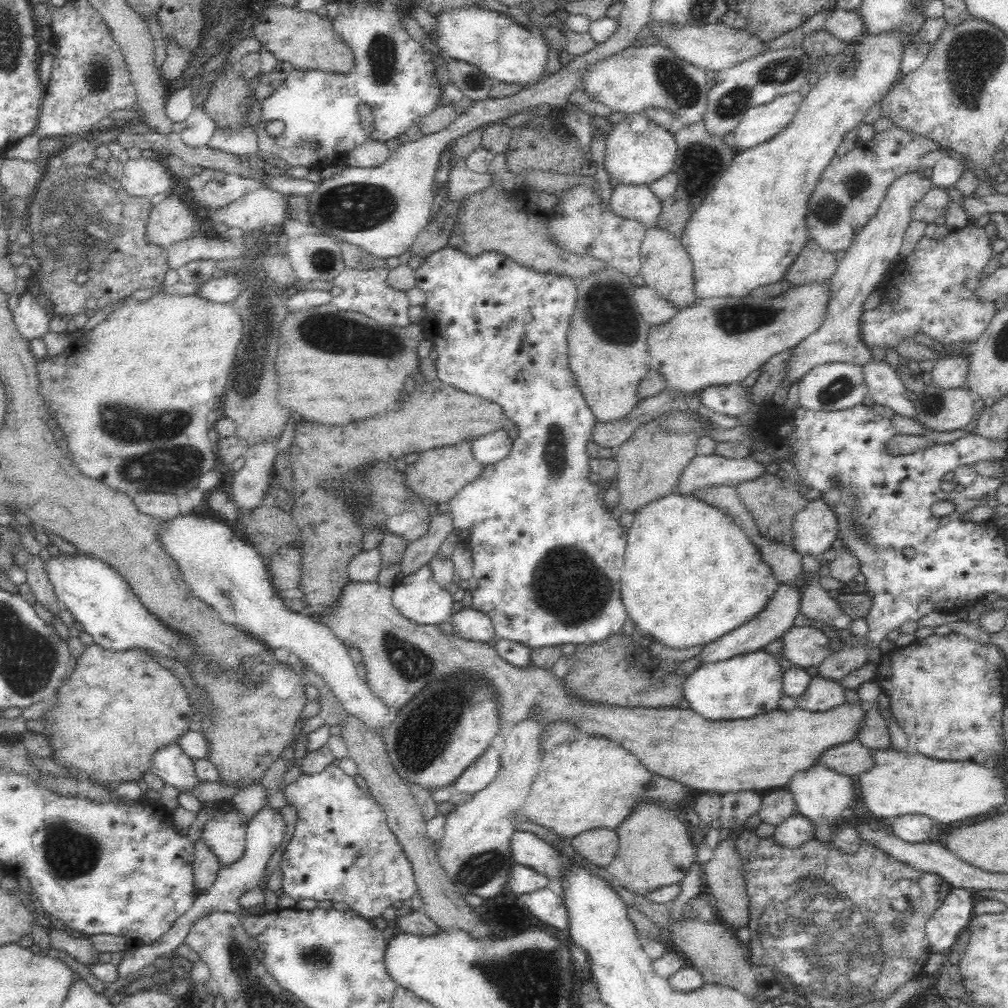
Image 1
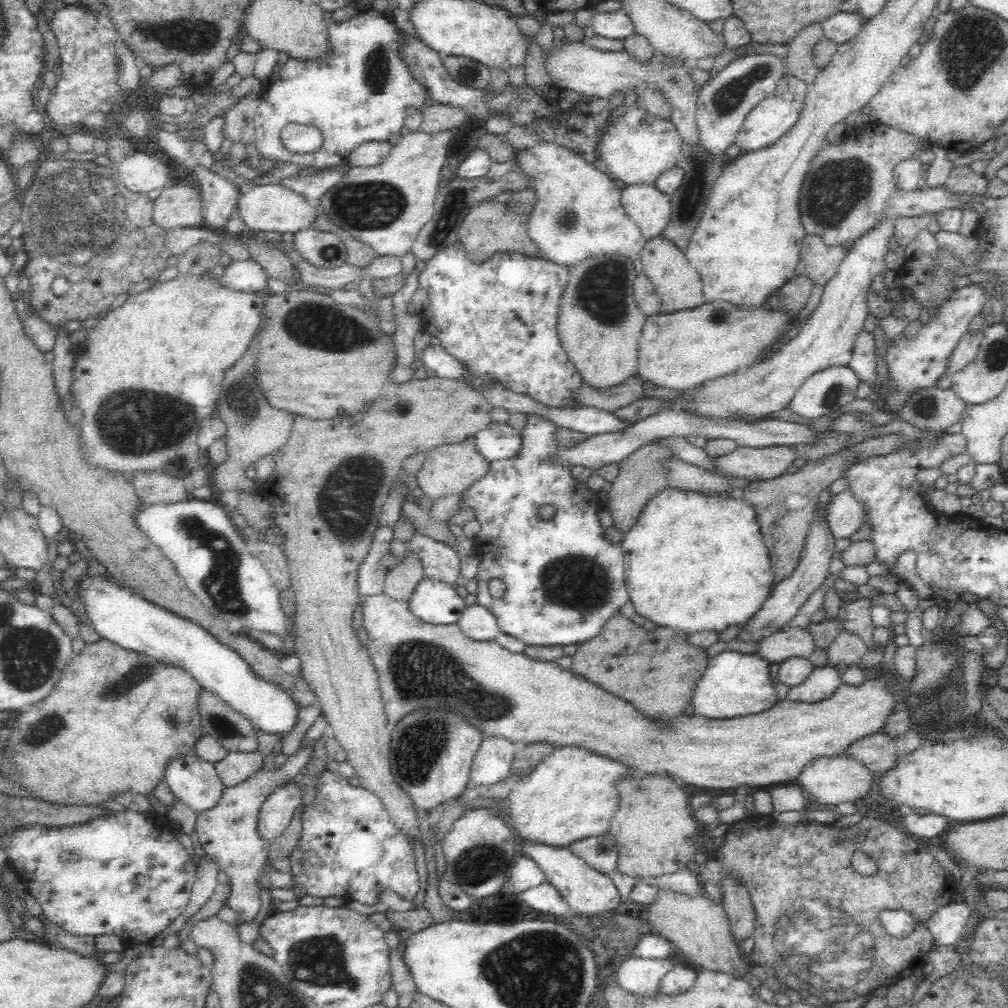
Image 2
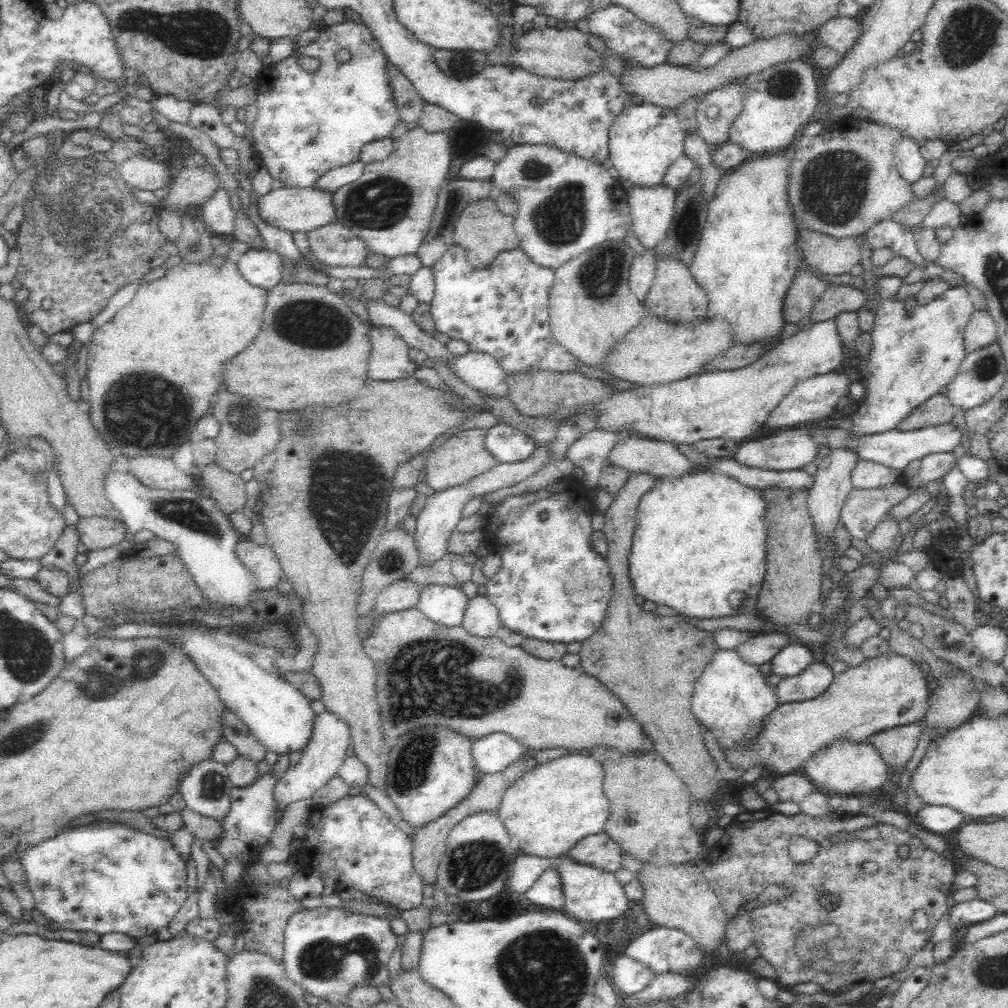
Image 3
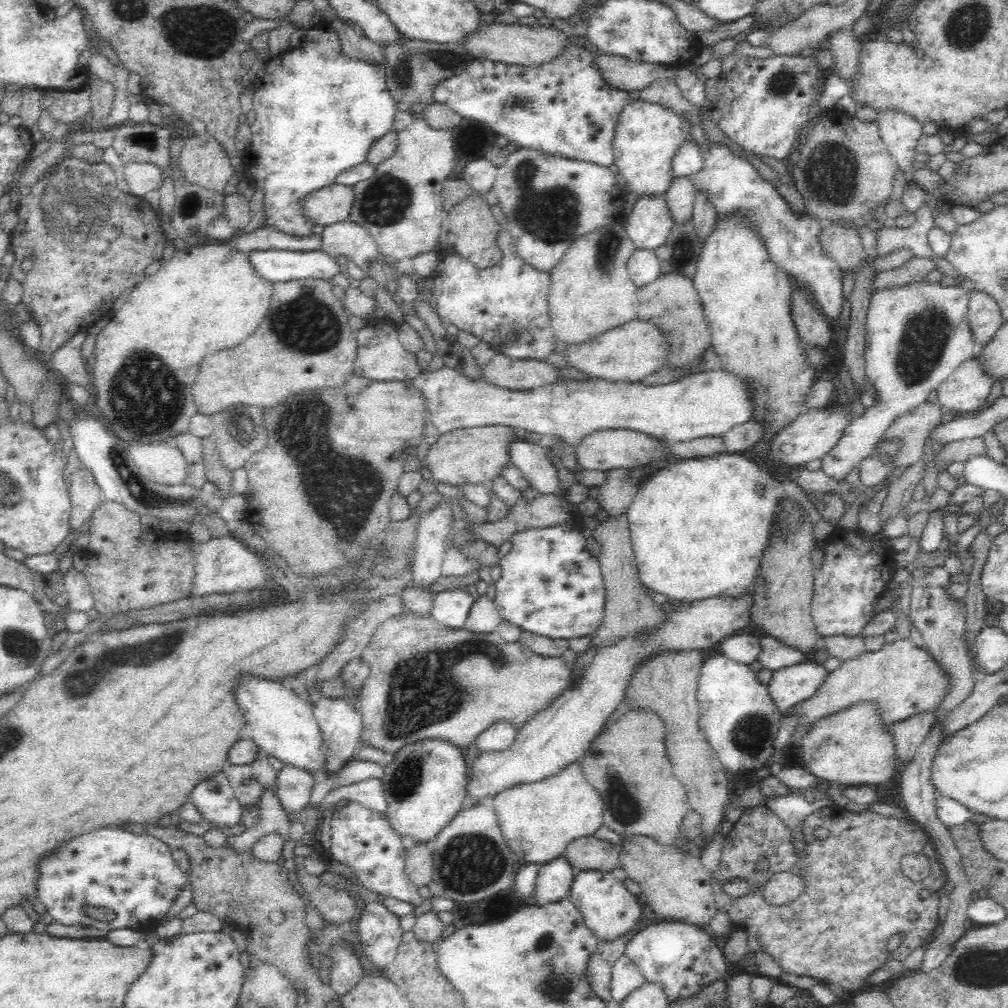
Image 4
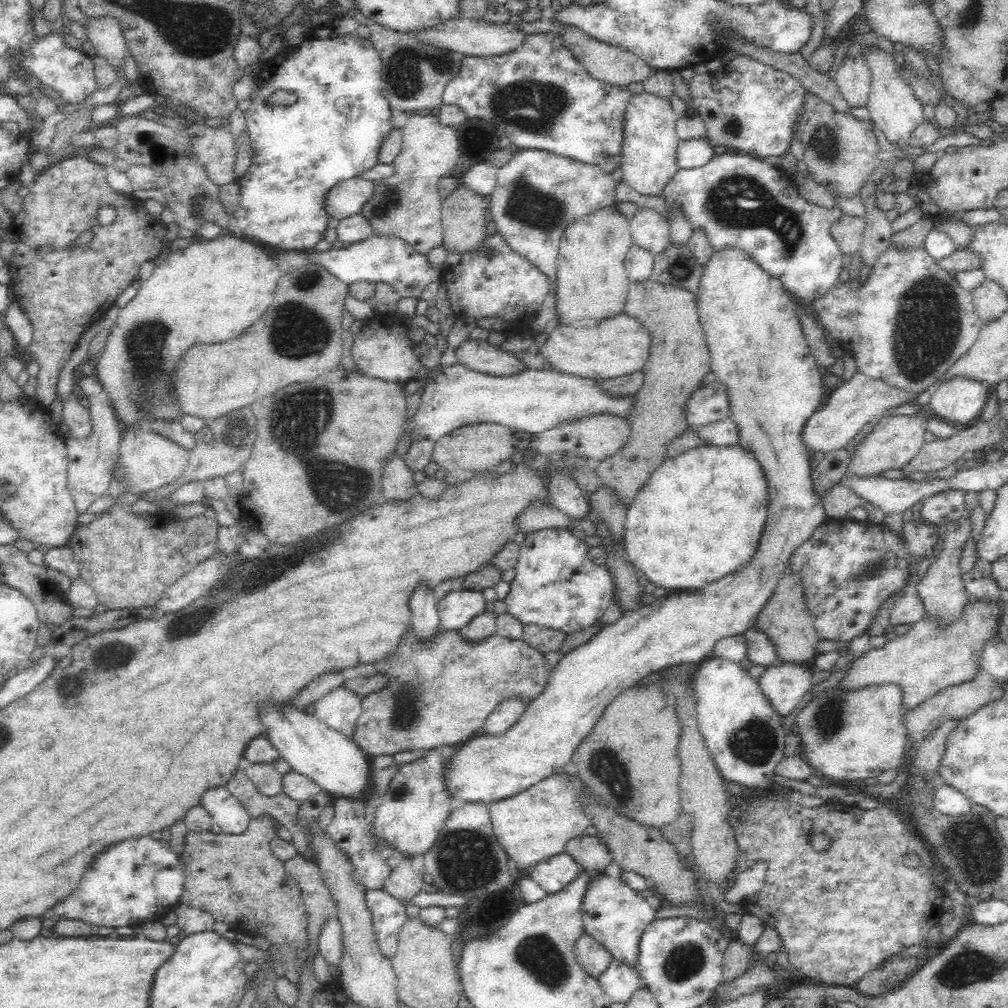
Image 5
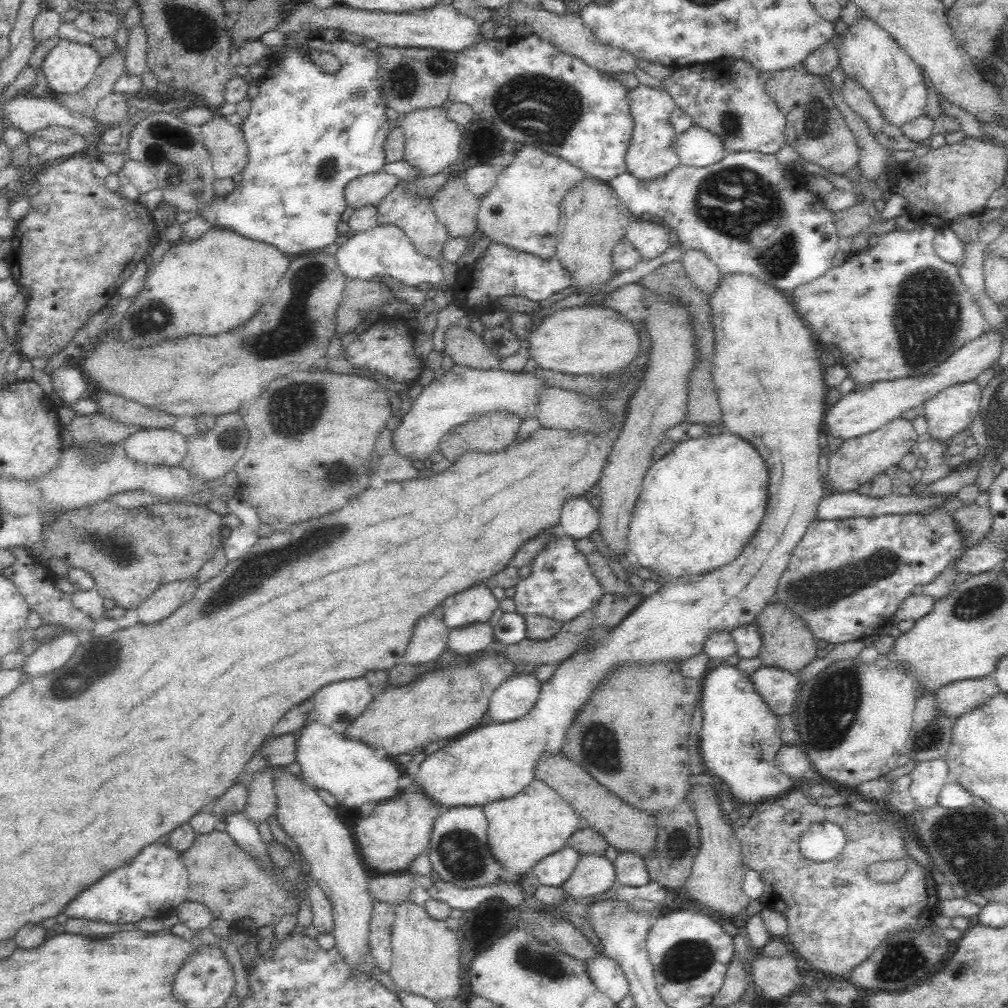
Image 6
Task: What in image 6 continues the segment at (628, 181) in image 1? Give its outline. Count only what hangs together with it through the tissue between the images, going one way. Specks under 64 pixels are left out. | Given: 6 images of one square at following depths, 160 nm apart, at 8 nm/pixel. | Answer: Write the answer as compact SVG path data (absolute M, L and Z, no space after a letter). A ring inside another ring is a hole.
M639 83L627 89L627 99L634 117L634 134L625 158L627 171L640 179L651 179L670 172L681 164L677 149L674 148L678 134L669 121L669 114L675 107L671 94L666 89Z

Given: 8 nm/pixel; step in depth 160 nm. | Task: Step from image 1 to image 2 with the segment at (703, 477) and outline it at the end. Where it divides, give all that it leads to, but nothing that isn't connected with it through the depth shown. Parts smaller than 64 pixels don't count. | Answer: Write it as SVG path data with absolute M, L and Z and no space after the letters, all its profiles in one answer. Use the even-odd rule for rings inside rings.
M793 445L739 446L730 454L712 459L722 471L756 481L773 479L786 473L788 466L794 464L796 454L798 452Z

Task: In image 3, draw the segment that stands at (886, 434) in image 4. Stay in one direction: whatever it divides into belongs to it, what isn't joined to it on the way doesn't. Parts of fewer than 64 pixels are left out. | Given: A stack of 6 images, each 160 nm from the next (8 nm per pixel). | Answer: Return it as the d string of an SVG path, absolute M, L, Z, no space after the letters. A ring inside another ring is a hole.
M942 393L931 396L924 404L912 411L896 429L902 431L918 430L927 426L950 423L954 406Z

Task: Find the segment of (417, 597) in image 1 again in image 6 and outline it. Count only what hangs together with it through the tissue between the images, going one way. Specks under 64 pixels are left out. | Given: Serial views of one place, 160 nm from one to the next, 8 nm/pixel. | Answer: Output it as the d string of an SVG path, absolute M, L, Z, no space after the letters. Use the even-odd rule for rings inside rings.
M484 582L450 596L443 604L442 622L449 628L488 622L500 604L494 598L491 587Z

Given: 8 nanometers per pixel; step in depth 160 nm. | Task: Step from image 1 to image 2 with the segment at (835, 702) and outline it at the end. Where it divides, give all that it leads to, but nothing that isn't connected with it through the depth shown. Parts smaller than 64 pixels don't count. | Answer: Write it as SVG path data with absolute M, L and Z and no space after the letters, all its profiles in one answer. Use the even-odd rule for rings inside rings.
M832 665L814 667L800 683L788 687L786 699L794 702L814 704L830 698L842 683L841 675Z

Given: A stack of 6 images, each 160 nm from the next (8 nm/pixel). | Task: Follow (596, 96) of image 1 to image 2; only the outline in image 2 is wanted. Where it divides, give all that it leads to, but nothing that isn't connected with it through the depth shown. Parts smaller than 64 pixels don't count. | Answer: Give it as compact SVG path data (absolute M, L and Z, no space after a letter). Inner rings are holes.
M559 33L554 37L550 45L542 54L544 58L544 68L548 76L554 80L558 87L569 88L588 96L596 95L601 97L610 97L618 92L627 92L636 90L646 85L658 85L668 99L672 101L671 120L676 125L683 142L688 146L694 147L700 144L699 130L695 121L696 103L698 89L696 82L692 79L688 69L682 64L668 64L666 68L661 66L667 63L661 62L663 54L657 51L654 58L648 64L637 64L633 58L630 58L624 51L602 51L596 50L590 46L589 41L576 41L561 39Z

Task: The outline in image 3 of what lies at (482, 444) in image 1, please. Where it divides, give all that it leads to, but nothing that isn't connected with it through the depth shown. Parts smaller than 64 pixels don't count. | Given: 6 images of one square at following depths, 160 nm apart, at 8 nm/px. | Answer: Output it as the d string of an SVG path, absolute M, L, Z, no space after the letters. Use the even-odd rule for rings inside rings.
M503 421L486 431L486 448L490 449L490 453L499 463L524 461L530 458L537 448L531 437Z

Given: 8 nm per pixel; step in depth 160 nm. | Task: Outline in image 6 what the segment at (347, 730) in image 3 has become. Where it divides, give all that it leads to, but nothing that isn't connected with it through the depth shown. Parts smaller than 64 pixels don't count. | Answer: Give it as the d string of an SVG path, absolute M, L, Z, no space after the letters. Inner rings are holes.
M364 676L325 684L309 702L316 722L343 735L375 698L375 689Z

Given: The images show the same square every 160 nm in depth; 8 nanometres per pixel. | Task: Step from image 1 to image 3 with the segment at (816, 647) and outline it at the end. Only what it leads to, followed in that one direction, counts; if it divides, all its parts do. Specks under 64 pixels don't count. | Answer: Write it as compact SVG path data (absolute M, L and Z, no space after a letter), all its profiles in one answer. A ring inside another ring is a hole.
M754 634L740 641L735 646L736 654L742 662L761 665L769 662L771 656L786 643L792 642L788 635L784 634Z

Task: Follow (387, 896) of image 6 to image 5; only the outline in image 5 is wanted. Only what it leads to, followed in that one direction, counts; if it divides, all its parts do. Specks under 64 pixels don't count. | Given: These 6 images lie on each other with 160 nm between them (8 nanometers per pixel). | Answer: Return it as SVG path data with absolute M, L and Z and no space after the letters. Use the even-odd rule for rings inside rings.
M404 857L399 867L389 872L381 889L404 903L420 892L424 883L424 873L424 869L418 871L412 869L412 857Z

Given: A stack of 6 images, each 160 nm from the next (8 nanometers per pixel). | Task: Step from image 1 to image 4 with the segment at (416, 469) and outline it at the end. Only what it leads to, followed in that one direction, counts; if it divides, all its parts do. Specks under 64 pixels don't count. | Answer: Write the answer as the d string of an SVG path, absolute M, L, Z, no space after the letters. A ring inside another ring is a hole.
M490 425L463 428L440 435L435 444L429 446L426 456L427 468L439 484L485 483L489 484L500 472L511 464L510 446L522 439L512 427Z

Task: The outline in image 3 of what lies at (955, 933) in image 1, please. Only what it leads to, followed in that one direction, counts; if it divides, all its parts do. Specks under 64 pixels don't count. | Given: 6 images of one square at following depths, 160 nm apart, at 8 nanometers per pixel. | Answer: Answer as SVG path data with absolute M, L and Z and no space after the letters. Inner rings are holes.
M974 898L950 907L949 924L953 928L973 925L994 918L999 913L992 903Z

